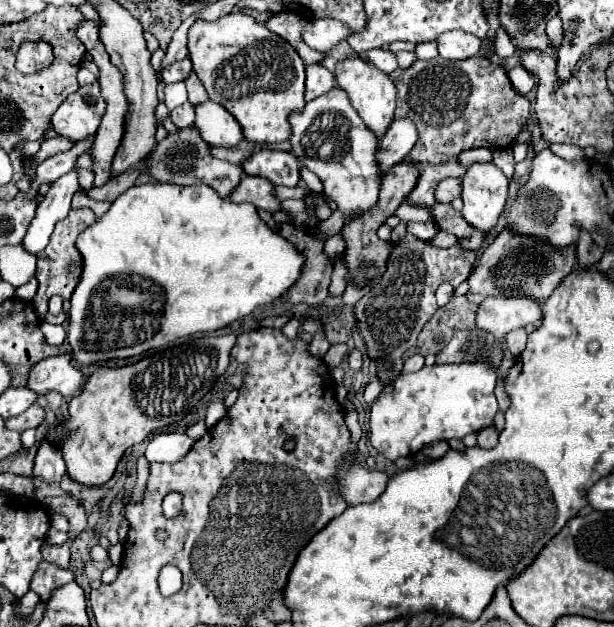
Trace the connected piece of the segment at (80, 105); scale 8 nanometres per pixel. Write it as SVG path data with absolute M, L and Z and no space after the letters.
M97 83L83 85L71 93L53 115L53 129L77 143L97 133L101 115L105 113L105 101L99 93Z

